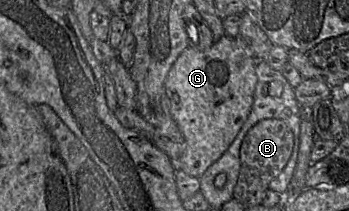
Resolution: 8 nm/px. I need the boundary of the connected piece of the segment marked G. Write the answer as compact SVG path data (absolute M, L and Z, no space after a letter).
M225 35L206 51L185 49L177 58L165 80L165 91L169 99L170 113L184 137L184 149L177 169L190 177L200 178L233 143L247 120L254 102L257 83L255 59L238 37Z

